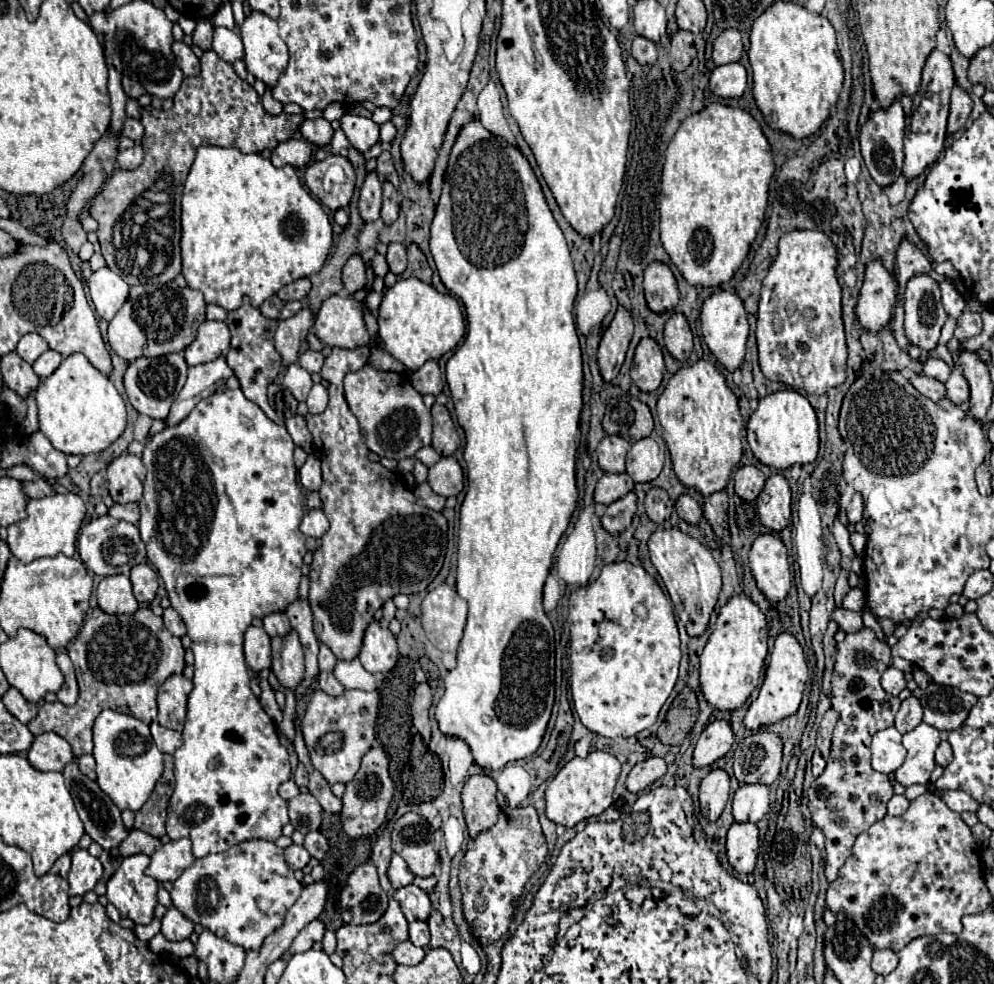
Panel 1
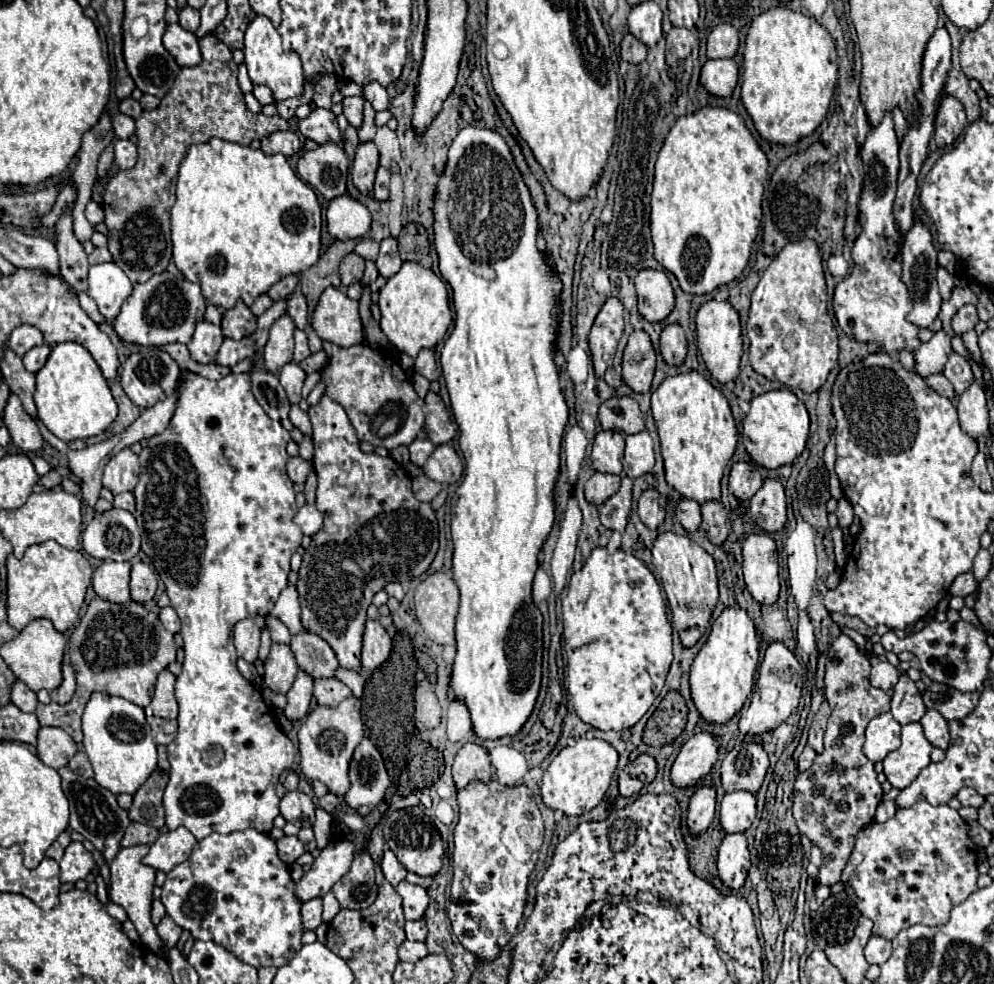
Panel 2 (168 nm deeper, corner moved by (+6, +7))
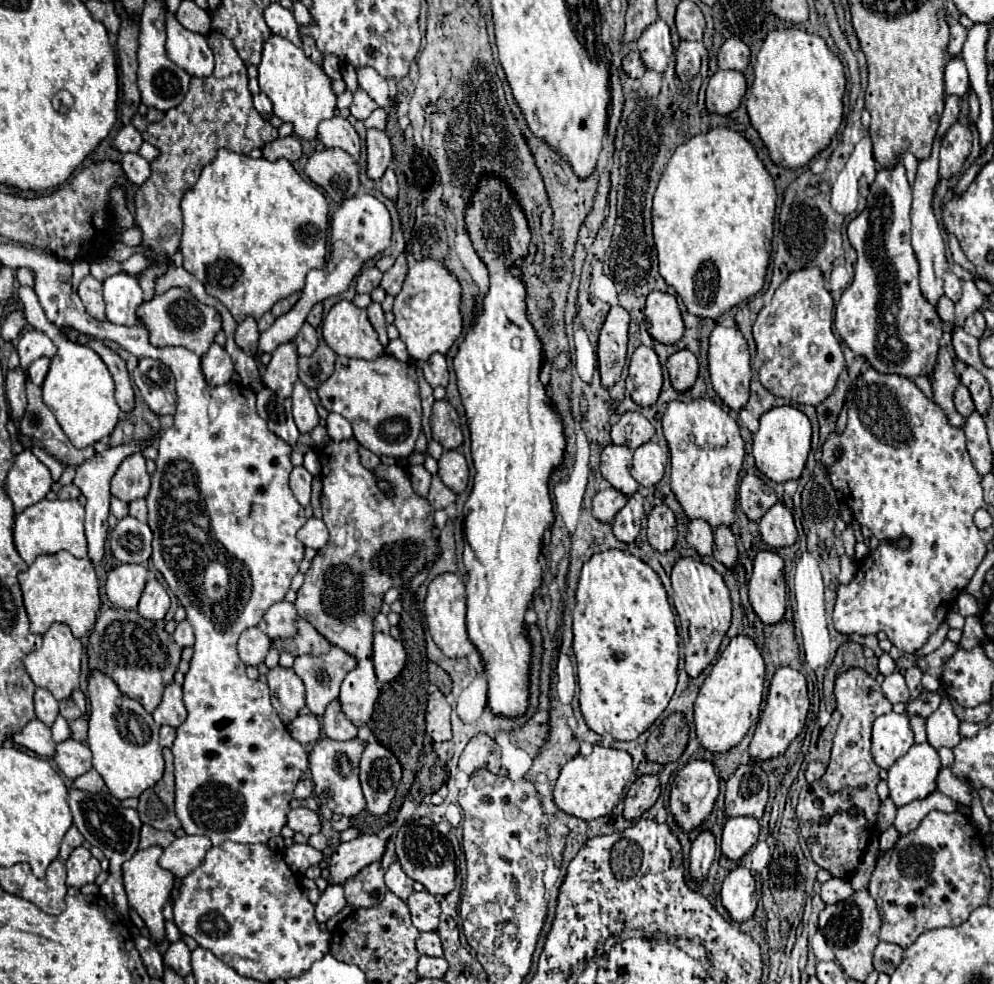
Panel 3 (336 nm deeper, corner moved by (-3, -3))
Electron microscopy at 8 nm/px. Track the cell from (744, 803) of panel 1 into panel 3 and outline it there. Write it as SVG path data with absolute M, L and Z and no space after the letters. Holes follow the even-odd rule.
M736 816L728 818L722 832L722 854L730 860L740 860L750 846L758 840L760 824L752 816Z

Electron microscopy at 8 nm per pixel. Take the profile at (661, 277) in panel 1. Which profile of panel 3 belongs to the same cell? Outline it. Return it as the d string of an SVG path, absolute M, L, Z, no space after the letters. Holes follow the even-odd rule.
M660 290L650 292L646 300L646 324L654 340L662 344L676 344L684 334L684 322L676 298Z

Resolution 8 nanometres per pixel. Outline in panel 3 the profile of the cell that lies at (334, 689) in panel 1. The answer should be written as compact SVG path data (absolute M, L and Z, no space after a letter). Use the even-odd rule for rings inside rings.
M332 700L326 706L324 718L322 718L322 726L324 726L326 736L328 738L334 738L334 740L350 740L358 732L356 726L344 716L340 700Z

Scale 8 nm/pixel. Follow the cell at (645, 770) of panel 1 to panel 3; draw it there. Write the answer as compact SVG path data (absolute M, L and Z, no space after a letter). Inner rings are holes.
M656 774L640 776L628 790L624 798L624 818L636 820L640 818L660 796L660 780Z

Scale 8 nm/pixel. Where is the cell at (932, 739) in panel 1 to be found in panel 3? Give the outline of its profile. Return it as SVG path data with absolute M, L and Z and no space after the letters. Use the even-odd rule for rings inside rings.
M928 742L914 744L908 754L896 760L896 764L888 770L890 798L894 804L904 806L934 792L940 768L940 756Z

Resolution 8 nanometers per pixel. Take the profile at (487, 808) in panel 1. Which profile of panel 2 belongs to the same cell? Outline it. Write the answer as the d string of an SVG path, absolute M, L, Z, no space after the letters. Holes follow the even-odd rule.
M465 742L453 762L453 780L457 788L465 788L471 780L491 780L489 752L475 742Z

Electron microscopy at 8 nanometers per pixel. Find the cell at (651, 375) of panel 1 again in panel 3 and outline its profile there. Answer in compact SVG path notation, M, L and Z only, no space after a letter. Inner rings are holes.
M638 346L630 358L626 390L640 406L652 406L662 388L662 366L650 346Z

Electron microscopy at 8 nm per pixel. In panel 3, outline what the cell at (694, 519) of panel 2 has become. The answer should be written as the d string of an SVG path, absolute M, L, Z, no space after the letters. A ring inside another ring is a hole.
M702 518L690 520L686 540L692 548L696 548L698 554L702 554L702 556L712 554L712 528L706 520L702 520Z

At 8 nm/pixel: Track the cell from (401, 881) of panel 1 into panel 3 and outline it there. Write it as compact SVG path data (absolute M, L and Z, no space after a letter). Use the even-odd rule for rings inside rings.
M394 862L394 864L386 870L386 886L388 886L388 890L392 890L398 898L408 900L408 896L412 894L412 884L414 884L414 880L400 868L398 862Z

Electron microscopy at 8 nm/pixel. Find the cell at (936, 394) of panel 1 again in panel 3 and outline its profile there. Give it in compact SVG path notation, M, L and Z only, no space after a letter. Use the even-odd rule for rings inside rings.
M958 384L958 388L954 390L954 406L956 406L956 410L958 410L962 416L968 416L968 412L974 410L970 392L968 392L968 388L964 388L962 384Z

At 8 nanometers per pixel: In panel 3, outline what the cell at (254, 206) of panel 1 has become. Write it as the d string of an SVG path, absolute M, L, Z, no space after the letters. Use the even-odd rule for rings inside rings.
M220 148L216 158L202 168L202 174L198 178L198 182L192 186L192 190L188 190L182 198L182 214L184 214L184 232L182 232L182 244L180 244L180 252L184 256L184 268L196 276L196 280L200 280L206 288L206 292L210 296L214 296L216 300L220 300L228 310L230 314L234 316L234 320L240 324L244 322L246 316L256 316L256 320L268 312L278 300L294 294L294 292L300 292L304 288L304 278L310 270L314 268L322 268L326 264L326 232L328 232L328 202L324 198L324 194L308 184L306 180L302 180L302 176L292 168L292 164L284 158L276 160L276 162L270 162L266 158L250 158L250 156L242 156L242 154L234 154L226 148Z

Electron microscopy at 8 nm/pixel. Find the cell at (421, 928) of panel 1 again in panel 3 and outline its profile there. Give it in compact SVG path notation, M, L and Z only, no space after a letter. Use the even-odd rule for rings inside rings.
M422 932L420 938L416 940L416 948L420 954L426 956L442 956L442 946L436 932Z

